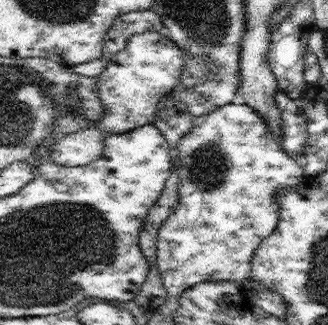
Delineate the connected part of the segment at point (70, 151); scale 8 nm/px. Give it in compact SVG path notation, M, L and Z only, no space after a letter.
M143 32L133 34L125 46L107 62L103 74L97 76L97 90L99 90L99 102L103 106L103 118L95 122L95 126L87 126L83 132L67 134L65 138L59 138L51 150L51 162L67 168L79 168L87 166L101 158L105 148L105 138L115 132L127 132L141 128L145 124L151 124L155 120L157 104L159 100L175 90L181 82L183 72L183 56L185 50L181 50L173 40L163 38L157 32Z

